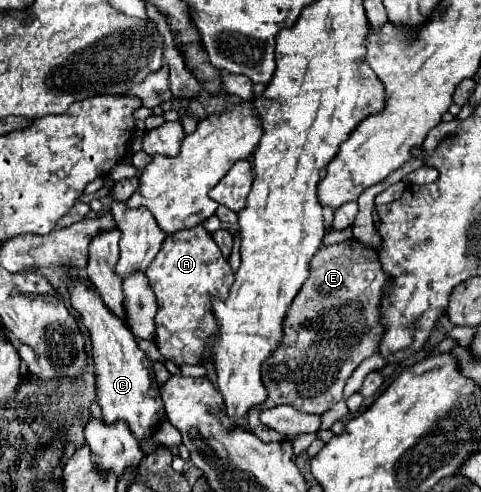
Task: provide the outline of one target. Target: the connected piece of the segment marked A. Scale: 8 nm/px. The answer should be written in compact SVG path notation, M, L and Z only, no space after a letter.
M198 225L194 229L180 229L162 243L158 257L146 271L148 283L154 289L158 311L154 317L154 341L164 359L176 365L200 363L200 357L214 335L214 317L210 317L210 297L224 297L234 283L234 273L222 257L210 233Z

